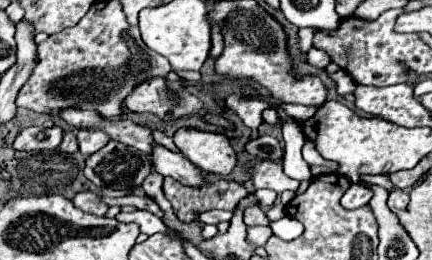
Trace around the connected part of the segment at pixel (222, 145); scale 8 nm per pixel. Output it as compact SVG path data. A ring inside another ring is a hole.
M178 129L174 143L196 167L206 173L230 175L236 167L236 153L222 133L208 133L198 129Z

